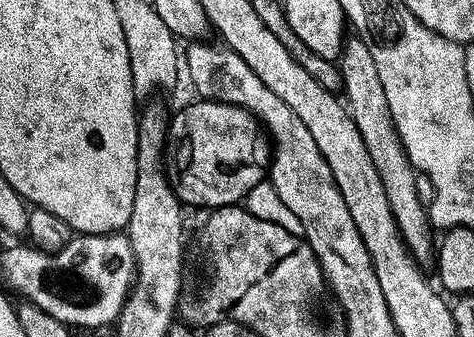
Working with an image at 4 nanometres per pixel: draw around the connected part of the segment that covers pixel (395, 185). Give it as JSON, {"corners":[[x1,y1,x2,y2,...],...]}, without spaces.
{"corners":[[352,35,344,42,343,53,340,56,338,66,343,77,343,92,346,96,347,104,350,106,350,112,358,131,362,131,362,139,366,139,366,147,370,151,370,159,374,159,374,167,378,167,378,175,382,177,382,183,386,187,386,195,390,201,392,214,398,223,400,238,406,243,406,247,416,258,417,262,431,262,434,257,434,226,429,218,426,208,426,201,420,198,420,189,416,186,418,174,412,168,408,153,404,149,404,144,400,142,400,137,396,133,396,128,392,122,392,116,386,103,386,89,382,87,382,79,378,79,378,67,374,63,372,49,364,42,364,38,359,35]]}

